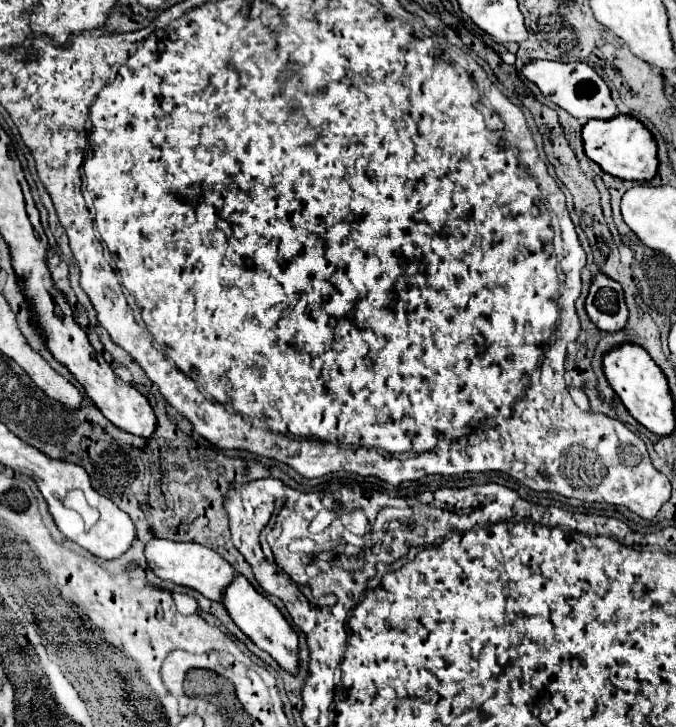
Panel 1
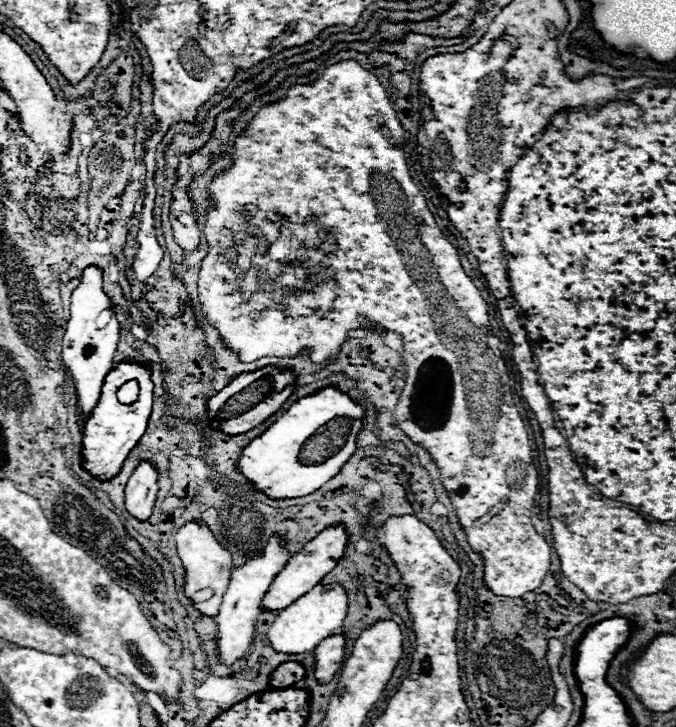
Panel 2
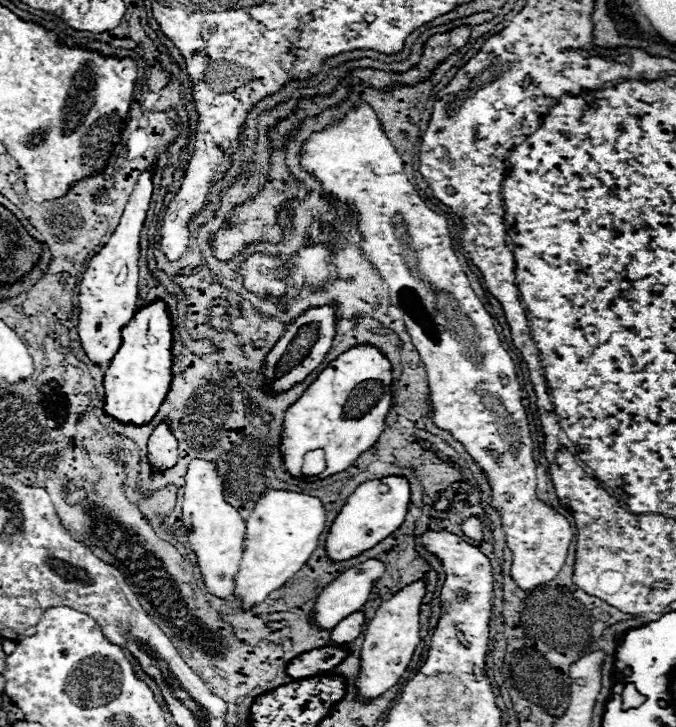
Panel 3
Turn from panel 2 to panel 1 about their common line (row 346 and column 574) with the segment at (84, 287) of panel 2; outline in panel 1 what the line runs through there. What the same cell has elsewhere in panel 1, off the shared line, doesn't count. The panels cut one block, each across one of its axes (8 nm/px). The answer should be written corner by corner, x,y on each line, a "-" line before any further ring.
532,60
532,62
522,66
522,74
530,82
534,82
550,102
564,108
568,114
578,118
582,124
586,124
586,120
592,120
592,118
608,120
608,118
616,116
616,104
610,96
606,82
588,64
582,64
582,62
564,64
564,62
552,62
552,60

